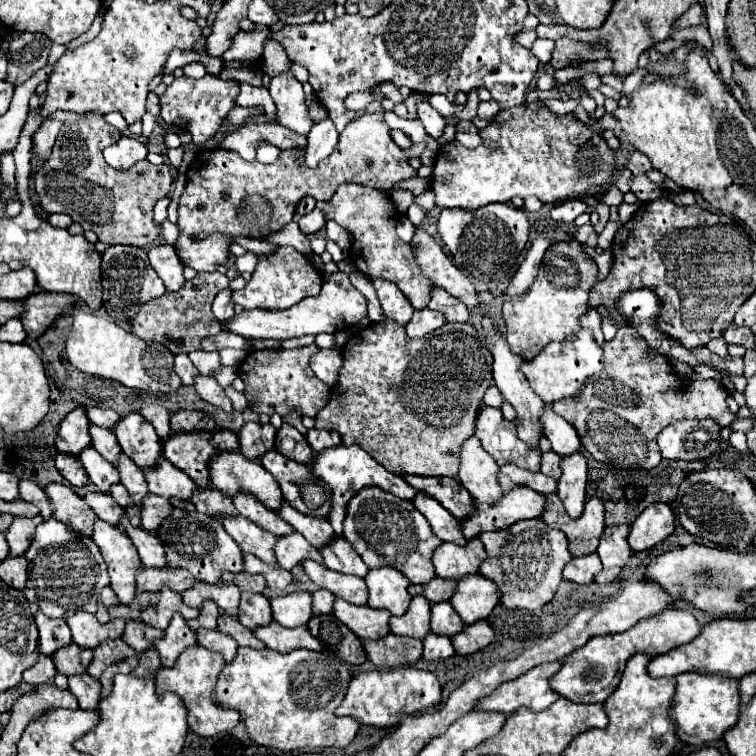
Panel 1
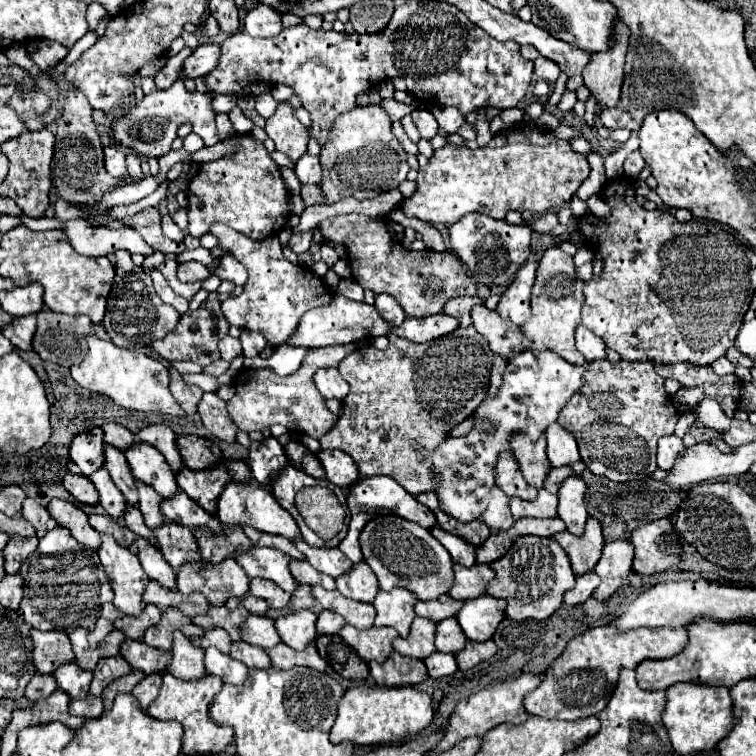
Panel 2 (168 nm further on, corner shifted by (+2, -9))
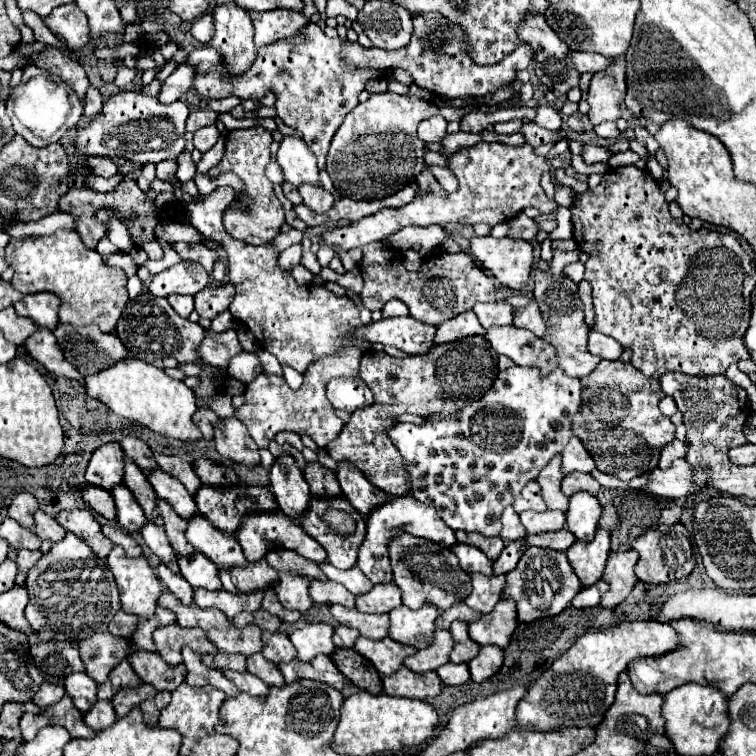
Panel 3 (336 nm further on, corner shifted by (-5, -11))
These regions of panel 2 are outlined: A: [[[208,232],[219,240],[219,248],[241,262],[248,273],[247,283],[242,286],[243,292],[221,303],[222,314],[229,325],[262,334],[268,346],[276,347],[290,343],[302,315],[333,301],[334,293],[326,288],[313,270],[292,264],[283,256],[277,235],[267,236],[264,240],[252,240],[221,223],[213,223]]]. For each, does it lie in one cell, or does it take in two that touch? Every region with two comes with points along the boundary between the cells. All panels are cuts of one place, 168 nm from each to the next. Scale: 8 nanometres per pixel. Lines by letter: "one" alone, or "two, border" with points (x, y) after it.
A: one

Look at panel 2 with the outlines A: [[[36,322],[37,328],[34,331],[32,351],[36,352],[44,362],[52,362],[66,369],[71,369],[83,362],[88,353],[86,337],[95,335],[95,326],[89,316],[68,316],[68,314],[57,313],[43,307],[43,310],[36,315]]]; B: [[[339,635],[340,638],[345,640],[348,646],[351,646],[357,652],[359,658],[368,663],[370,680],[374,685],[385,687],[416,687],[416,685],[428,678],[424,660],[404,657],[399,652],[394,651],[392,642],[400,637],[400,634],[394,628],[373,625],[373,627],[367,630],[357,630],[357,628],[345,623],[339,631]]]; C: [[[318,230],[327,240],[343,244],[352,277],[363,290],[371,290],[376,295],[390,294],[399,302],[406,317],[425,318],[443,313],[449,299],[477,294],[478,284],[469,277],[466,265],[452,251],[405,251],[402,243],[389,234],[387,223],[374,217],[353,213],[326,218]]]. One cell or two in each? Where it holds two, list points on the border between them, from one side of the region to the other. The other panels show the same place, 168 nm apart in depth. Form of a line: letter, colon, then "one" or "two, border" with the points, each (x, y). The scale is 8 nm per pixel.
A: one
B: two, border (393, 650), (383, 662), (374, 660), (368, 663)
C: one

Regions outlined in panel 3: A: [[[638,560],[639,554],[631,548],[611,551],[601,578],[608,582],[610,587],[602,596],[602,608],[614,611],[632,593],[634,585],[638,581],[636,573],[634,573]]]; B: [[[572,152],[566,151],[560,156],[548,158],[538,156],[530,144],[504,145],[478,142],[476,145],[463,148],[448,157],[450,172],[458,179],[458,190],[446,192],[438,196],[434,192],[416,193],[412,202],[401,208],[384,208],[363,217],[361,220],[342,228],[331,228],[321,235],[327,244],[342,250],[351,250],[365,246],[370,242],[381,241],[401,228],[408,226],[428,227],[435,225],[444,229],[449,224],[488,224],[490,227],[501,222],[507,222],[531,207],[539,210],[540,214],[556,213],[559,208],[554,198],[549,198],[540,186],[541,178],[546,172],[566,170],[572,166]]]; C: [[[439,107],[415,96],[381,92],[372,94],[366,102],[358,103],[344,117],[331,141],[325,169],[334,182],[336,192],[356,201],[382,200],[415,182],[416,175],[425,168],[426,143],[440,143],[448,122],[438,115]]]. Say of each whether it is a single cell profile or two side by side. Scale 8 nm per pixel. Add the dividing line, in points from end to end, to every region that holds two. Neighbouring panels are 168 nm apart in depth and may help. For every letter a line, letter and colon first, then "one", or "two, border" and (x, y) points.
A: one
B: one
C: two, border (437, 115), (434, 114), (426, 117), (417, 126), (416, 134), (425, 143)

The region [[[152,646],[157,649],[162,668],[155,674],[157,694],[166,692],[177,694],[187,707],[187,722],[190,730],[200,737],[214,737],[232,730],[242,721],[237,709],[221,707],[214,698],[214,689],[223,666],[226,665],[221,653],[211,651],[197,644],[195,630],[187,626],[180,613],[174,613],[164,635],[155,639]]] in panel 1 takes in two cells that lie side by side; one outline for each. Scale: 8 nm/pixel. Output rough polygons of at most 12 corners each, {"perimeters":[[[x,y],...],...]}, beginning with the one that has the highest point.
{"perimeters":[[[174,613],[164,635],[155,639],[162,668],[197,644],[195,630]],[[195,644],[154,675],[177,694],[190,730],[214,737],[242,721],[214,689],[226,662]]]}

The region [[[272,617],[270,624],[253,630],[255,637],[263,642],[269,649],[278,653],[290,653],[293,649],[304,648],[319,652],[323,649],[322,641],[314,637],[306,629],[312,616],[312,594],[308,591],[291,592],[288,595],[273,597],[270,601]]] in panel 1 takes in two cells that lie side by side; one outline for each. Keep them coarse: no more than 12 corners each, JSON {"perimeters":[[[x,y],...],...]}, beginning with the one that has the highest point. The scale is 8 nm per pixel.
{"perimeters":[[[308,591],[273,597],[273,620],[284,628],[306,626]],[[270,624],[253,630],[269,649],[290,653],[304,648],[319,652],[322,641],[306,626]]]}

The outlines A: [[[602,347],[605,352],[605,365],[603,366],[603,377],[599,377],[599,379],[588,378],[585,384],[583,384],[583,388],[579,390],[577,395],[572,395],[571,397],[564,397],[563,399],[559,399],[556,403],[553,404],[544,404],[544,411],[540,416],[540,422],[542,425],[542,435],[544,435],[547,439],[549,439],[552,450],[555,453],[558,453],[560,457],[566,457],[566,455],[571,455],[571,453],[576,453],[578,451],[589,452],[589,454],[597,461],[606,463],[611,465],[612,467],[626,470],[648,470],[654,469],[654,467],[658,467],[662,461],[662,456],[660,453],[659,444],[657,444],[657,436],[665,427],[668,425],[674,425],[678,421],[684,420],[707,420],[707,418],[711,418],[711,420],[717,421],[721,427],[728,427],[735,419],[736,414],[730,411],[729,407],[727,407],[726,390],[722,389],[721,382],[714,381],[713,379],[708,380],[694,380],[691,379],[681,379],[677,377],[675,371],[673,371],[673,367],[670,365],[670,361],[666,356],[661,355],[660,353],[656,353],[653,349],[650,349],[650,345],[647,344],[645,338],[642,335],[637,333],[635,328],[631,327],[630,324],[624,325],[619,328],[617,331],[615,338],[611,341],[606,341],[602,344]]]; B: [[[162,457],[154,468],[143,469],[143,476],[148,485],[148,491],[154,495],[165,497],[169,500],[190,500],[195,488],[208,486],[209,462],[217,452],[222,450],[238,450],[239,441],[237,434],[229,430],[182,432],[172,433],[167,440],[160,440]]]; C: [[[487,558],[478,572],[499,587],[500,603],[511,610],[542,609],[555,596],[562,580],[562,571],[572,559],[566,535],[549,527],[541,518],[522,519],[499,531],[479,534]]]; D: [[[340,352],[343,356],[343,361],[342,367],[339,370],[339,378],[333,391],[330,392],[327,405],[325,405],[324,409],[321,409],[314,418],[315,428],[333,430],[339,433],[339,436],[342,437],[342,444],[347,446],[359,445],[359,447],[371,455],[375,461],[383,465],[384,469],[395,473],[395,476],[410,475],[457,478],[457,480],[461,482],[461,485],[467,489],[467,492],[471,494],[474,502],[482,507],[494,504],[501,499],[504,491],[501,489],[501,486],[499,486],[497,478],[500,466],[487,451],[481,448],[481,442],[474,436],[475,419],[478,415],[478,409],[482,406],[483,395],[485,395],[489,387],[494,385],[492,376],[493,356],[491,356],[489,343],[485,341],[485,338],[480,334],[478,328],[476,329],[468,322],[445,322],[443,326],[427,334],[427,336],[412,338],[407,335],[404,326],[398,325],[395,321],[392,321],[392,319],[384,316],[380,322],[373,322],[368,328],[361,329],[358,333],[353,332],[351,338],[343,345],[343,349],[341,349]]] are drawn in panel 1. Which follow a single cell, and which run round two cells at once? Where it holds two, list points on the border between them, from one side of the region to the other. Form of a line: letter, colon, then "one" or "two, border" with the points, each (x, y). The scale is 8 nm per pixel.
A: two, border (552, 404), (552, 410), (562, 416), (576, 431), (581, 448)
B: two, border (162, 457), (164, 456), (176, 468), (180, 468), (197, 486)
C: one
D: two, border (473, 436), (469, 436), (460, 445), (456, 477)

